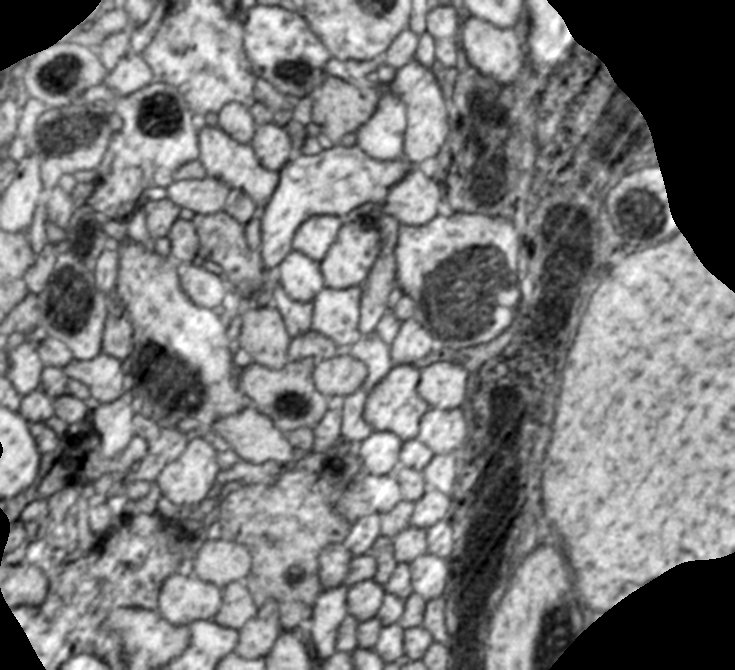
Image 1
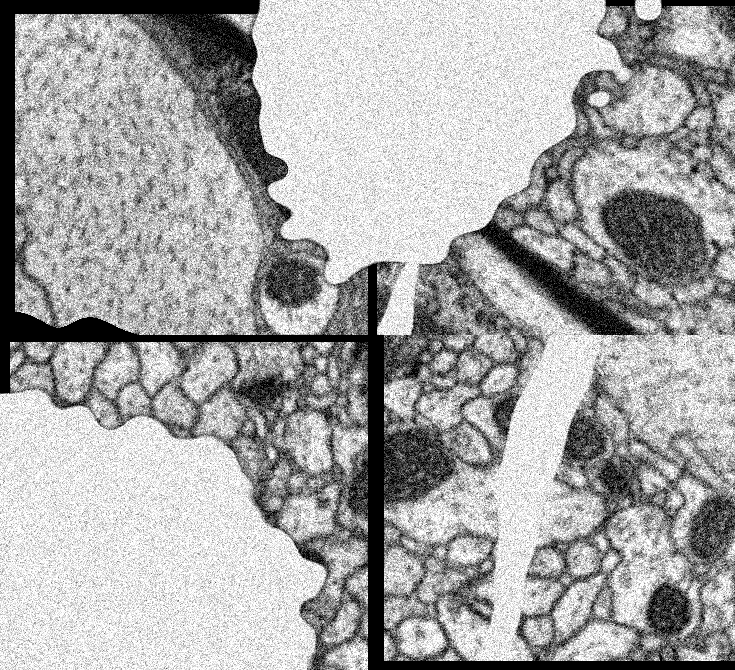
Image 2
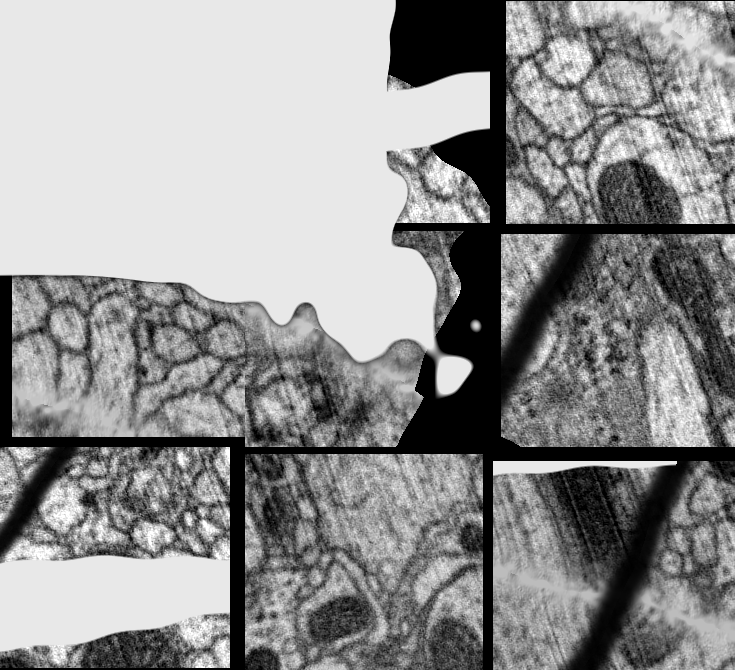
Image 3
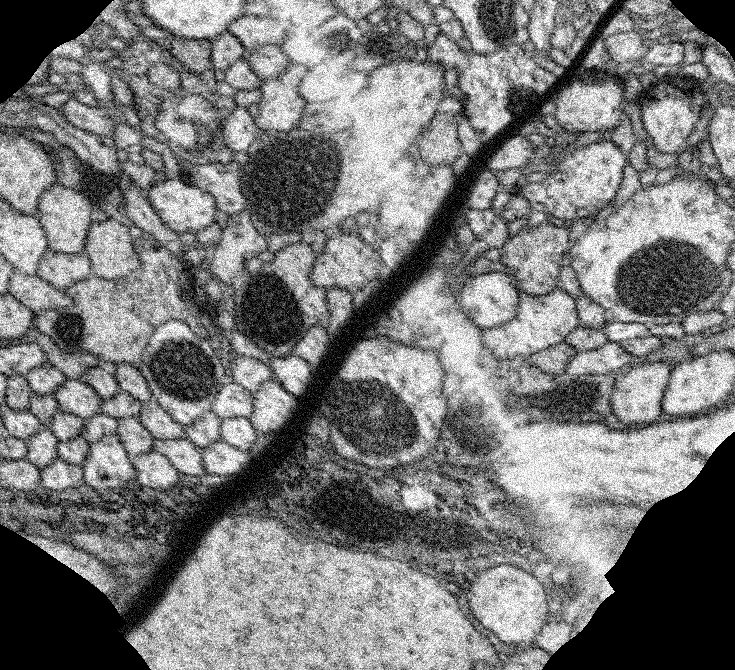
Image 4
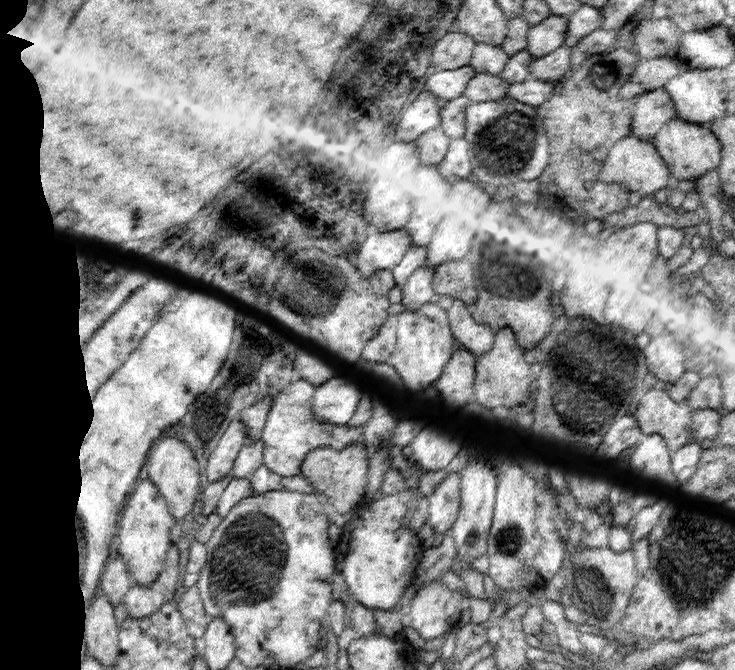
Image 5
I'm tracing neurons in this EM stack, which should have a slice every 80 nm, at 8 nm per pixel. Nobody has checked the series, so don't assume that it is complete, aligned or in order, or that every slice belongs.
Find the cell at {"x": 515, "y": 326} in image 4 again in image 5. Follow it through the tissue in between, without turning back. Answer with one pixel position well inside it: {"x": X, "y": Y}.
{"x": 289, "y": 435}

